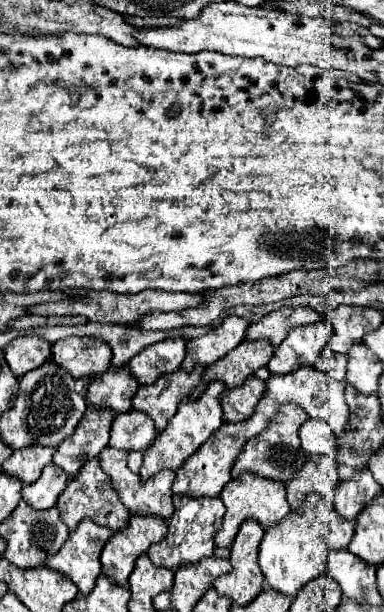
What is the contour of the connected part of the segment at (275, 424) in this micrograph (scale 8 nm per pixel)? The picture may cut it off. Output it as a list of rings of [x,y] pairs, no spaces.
[[[288,402],[266,426],[266,430],[262,430],[260,434],[256,434],[252,440],[248,440],[242,448],[242,452],[238,454],[234,466],[232,466],[232,478],[238,478],[244,472],[254,472],[258,476],[264,478],[272,478],[272,480],[280,480],[280,482],[288,482],[306,462],[306,452],[302,452],[300,448],[300,438],[298,438],[298,430],[300,426],[308,420],[308,414],[302,412],[302,406],[294,406],[292,402]]]

